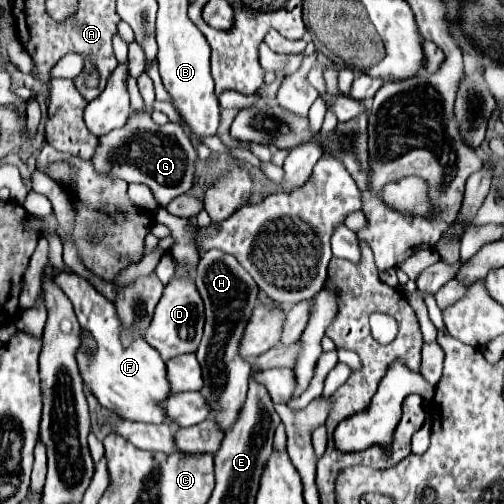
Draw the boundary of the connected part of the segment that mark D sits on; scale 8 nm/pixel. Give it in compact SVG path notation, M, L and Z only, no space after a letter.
M190 277L186 279L172 279L162 293L160 303L156 305L156 313L152 317L152 323L144 335L146 343L152 345L164 361L184 355L184 353L194 353L198 349L198 343L202 339L202 327L204 327L204 305L202 299L196 291L196 285Z

